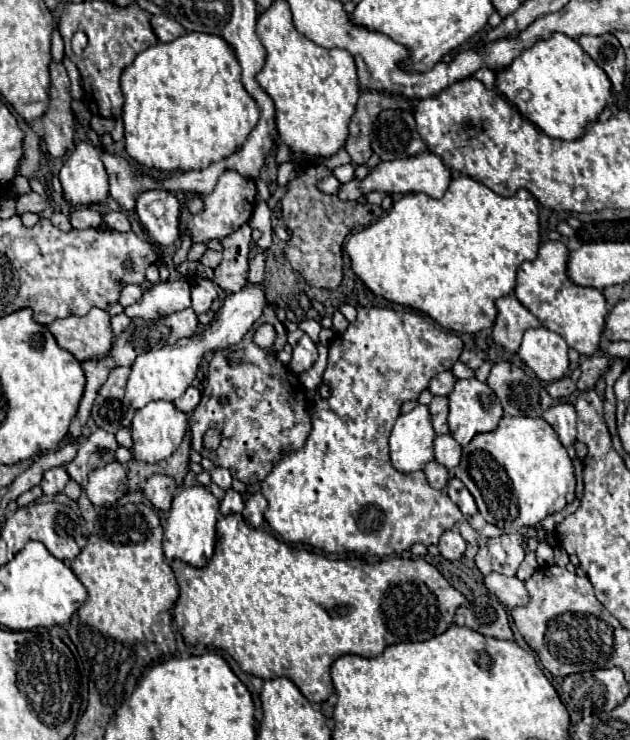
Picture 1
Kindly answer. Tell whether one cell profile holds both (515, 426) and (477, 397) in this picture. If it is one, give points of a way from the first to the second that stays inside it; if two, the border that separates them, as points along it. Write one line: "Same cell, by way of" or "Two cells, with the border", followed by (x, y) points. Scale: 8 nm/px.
Two cells, with the border (463, 448), (466, 448), (476, 435), (496, 431), (504, 414)

